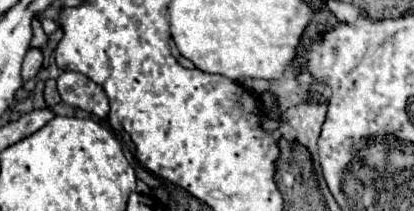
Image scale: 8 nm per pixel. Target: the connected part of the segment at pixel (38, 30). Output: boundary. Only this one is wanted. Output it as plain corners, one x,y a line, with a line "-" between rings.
37,17
33,19
31,27
33,27
33,39
31,39
31,47
33,47
33,49
41,49
41,51
43,51
43,49
47,47
49,37
47,37
47,33
43,31
43,27
41,27
41,23
39,23
39,19
37,19

